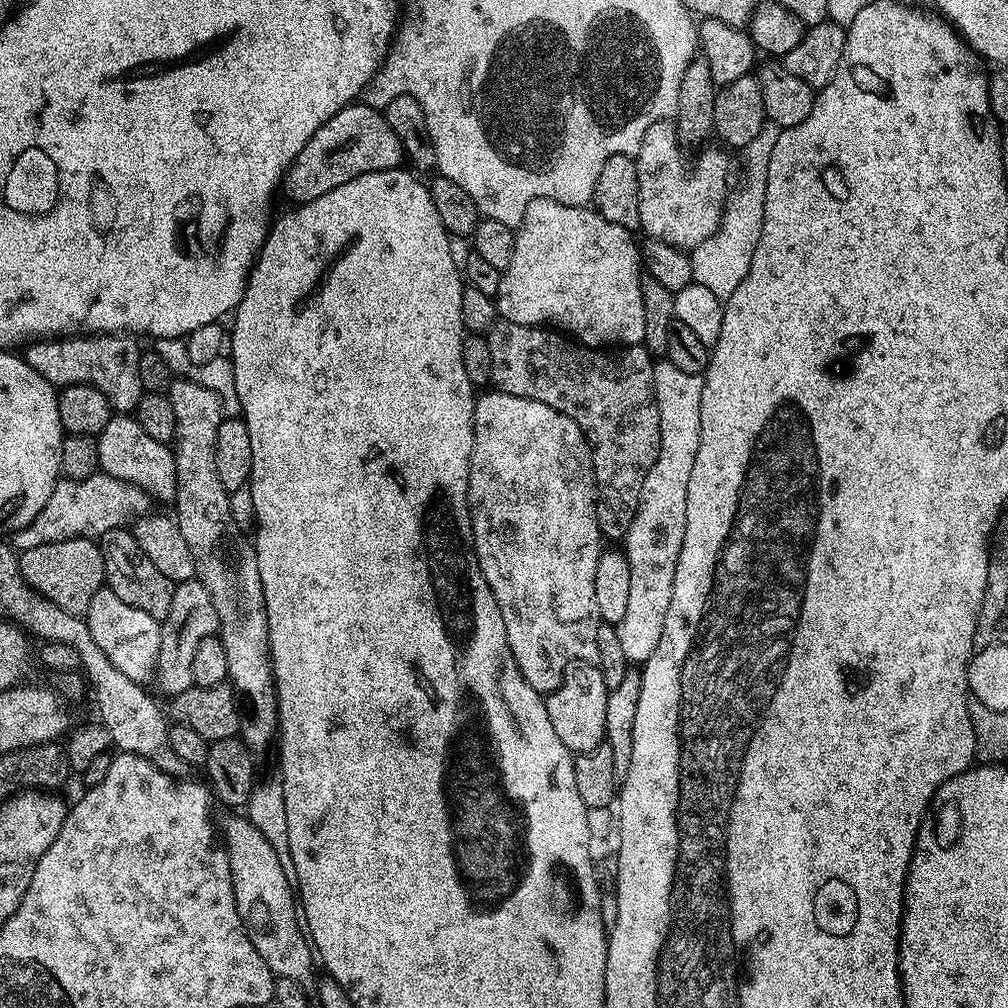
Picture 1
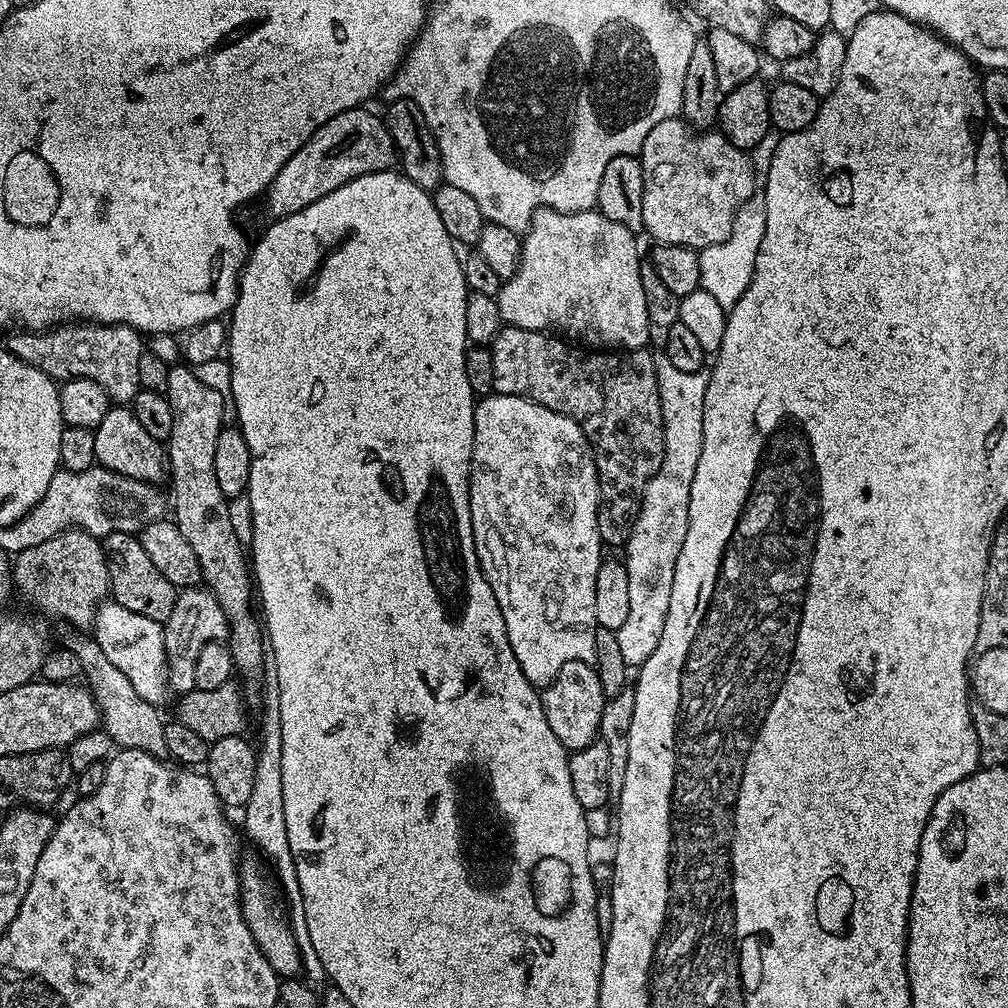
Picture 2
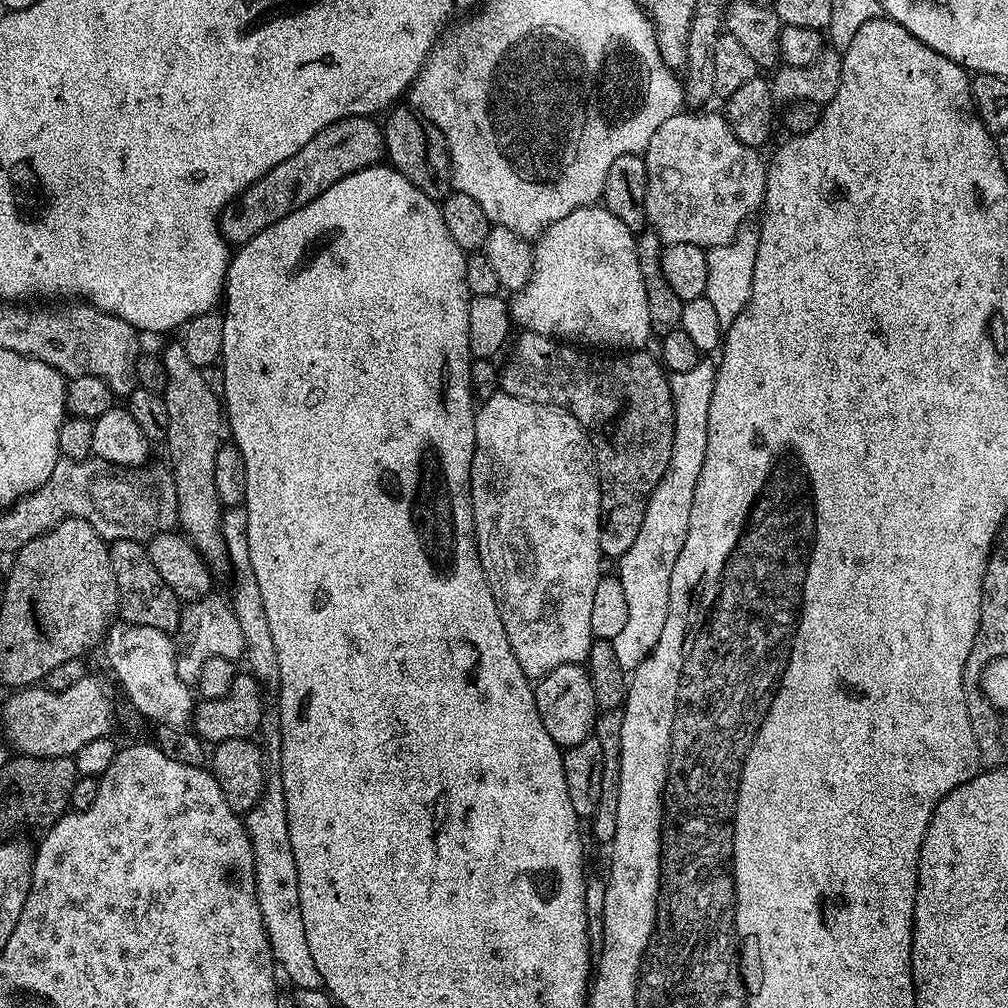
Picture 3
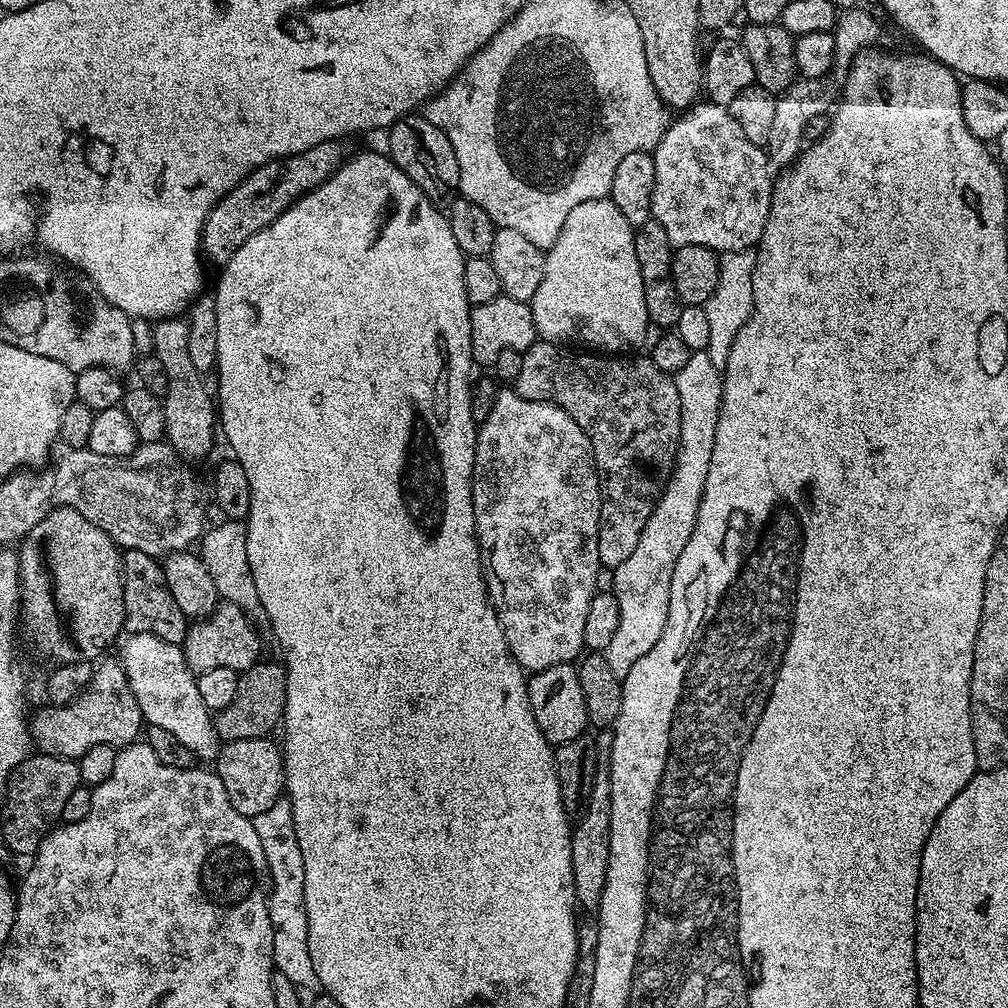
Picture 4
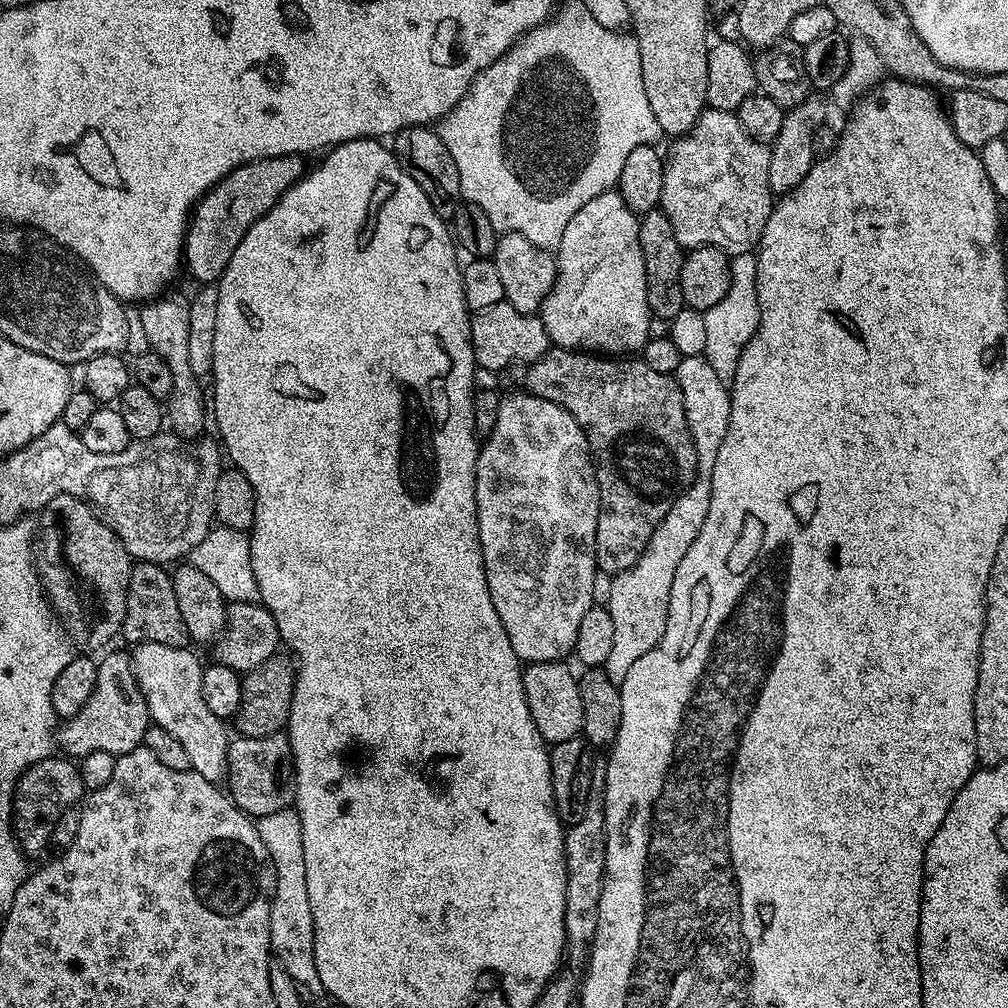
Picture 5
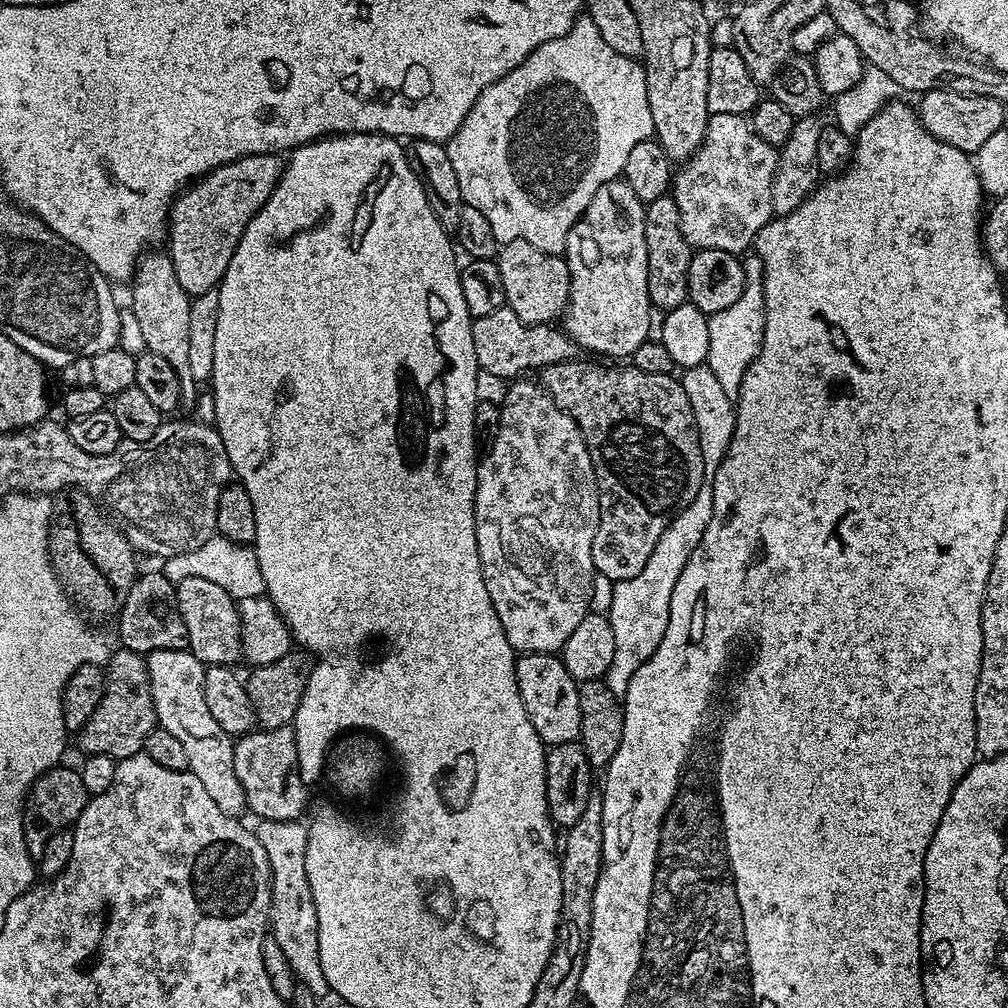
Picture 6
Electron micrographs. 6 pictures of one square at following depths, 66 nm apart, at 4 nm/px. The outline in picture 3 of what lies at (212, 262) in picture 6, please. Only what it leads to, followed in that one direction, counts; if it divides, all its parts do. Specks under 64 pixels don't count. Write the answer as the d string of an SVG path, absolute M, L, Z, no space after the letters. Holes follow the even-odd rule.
M345 116L338 122L327 124L321 132L314 134L314 138L310 138L310 142L306 142L306 146L302 146L302 150L298 150L298 154L294 154L294 158L274 166L274 170L265 174L257 184L250 185L241 196L237 196L232 203L226 205L222 213L222 235L232 246L250 242L250 238L254 238L262 230L266 230L266 226L274 226L274 222L286 218L286 214L290 214L294 210L306 206L306 202L318 198L318 194L322 194L322 190L330 190L330 186L334 186L334 182L342 182L342 178L363 168L373 168L376 164L381 163L385 156L384 129L375 119L367 116Z

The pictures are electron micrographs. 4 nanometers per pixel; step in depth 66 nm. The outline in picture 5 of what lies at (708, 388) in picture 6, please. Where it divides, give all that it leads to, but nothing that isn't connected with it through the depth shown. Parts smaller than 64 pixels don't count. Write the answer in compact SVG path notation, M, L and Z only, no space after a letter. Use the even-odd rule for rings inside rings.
M686 356L681 359L678 370L674 374L676 385L682 390L682 402L686 410L686 422L690 430L690 438L696 451L696 477L684 492L675 497L660 525L654 530L646 550L630 566L630 570L619 573L615 577L616 584L608 588L606 607L614 618L614 647L610 650L610 658L602 668L607 672L611 682L620 685L626 678L630 666L646 654L662 638L664 627L668 621L668 603L670 590L674 586L674 574L678 574L678 562L682 562L686 550L690 550L690 542L698 538L702 530L702 522L706 522L706 510L710 510L710 486L714 474L714 458L718 458L718 449L722 446L722 438L726 438L726 426L730 426L730 402L732 394L729 385L718 378L710 362L702 356Z

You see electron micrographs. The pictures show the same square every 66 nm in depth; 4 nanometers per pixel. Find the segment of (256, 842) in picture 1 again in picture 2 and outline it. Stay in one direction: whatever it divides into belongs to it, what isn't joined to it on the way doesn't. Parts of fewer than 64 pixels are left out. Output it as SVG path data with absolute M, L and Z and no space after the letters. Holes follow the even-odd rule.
M259 859L257 860L248 860L245 864L243 861L238 868L240 874L240 905L242 906L244 921L250 930L250 934L254 934L254 942L258 942L266 962L270 962L270 966L275 970L276 975L281 978L292 978L302 968L300 947L296 941L296 935L292 933L292 926L287 915L282 914L282 908L280 912L279 906L276 905L277 893L274 891L273 881L270 879L265 865Z

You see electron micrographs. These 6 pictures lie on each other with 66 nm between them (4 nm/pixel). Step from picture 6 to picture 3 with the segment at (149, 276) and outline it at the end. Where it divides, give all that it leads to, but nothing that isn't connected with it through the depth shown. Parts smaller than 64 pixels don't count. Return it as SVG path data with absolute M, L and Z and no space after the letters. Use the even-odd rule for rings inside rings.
M183 343L168 344L162 351L165 366L166 386L162 393L166 402L166 414L170 414L168 427L168 456L172 459L170 471L176 479L179 527L183 535L192 541L201 556L209 562L223 561L224 535L220 529L222 505L218 490L214 490L214 470L216 455L222 443L222 400L214 389L208 385L205 373L190 358L186 358Z

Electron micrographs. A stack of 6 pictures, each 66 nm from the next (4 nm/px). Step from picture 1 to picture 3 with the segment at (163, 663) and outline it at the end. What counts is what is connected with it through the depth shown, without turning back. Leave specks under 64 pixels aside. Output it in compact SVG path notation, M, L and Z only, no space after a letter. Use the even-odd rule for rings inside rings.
M209 594L200 600L185 603L180 609L180 624L174 633L178 678L188 685L195 685L202 665L209 658L226 658L236 662L245 655L246 641L242 626L236 617L235 607L224 596Z

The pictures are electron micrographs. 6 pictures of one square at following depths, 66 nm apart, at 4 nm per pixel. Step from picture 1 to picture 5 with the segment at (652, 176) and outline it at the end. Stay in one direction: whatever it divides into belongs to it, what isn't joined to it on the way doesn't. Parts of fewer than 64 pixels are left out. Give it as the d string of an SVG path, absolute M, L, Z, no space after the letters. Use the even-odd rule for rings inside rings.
M708 108L701 112L698 122L688 131L685 136L671 141L672 149L666 152L664 161L664 173L662 174L662 198L659 207L670 218L670 226L674 226L674 236L678 238L680 245L685 250L694 248L721 248L723 252L735 254L737 252L751 252L759 245L760 235L766 226L766 222L772 213L774 193L770 186L770 151L765 145L756 141L750 133L740 124L736 112L723 112L717 108Z

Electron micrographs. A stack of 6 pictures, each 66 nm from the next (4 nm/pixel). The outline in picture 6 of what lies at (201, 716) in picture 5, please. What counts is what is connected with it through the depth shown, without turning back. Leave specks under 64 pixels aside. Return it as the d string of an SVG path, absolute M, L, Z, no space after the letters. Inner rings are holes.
M187 648L174 650L154 650L147 653L148 673L150 674L150 694L154 698L156 722L159 727L170 730L186 750L188 771L192 772L202 787L214 798L218 810L228 816L239 817L245 811L242 782L234 774L234 743L206 707L204 697L205 665Z

